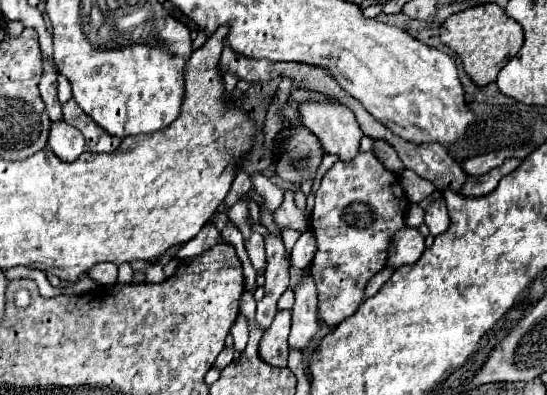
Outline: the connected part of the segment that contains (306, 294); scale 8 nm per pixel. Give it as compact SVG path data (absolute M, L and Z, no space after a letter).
M312 276L302 278L294 288L294 308L292 308L292 332L288 338L290 348L304 350L312 336L318 332L318 316L316 316L316 288Z

